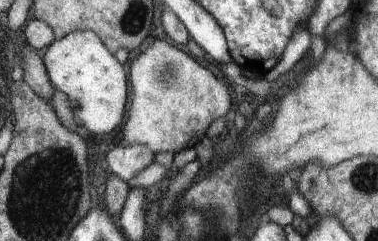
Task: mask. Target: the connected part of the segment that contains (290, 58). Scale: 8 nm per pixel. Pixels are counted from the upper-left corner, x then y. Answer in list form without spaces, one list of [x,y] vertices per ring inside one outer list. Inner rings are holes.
[[[306,22],[302,26],[299,26],[293,33],[293,37],[286,44],[280,61],[262,76],[268,79],[268,81],[276,81],[280,75],[284,75],[288,69],[292,69],[308,53],[308,49],[312,45],[311,36]]]

